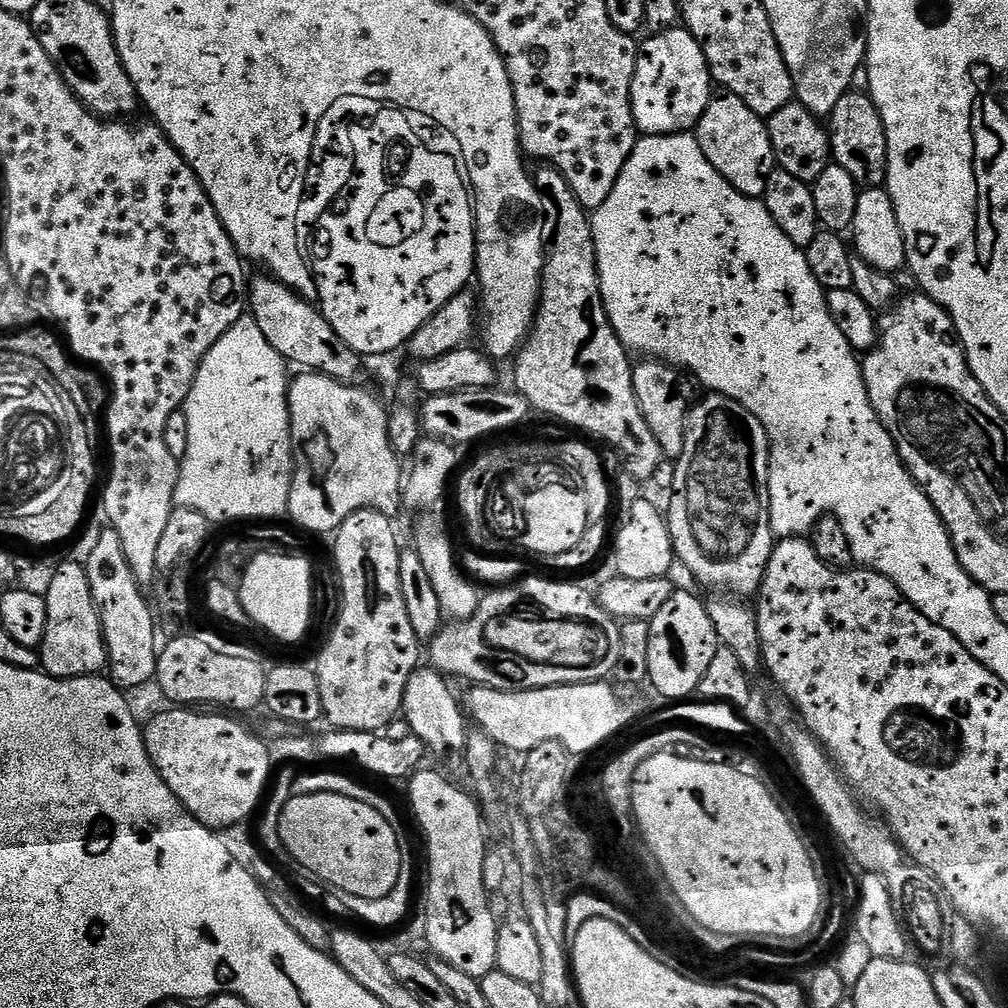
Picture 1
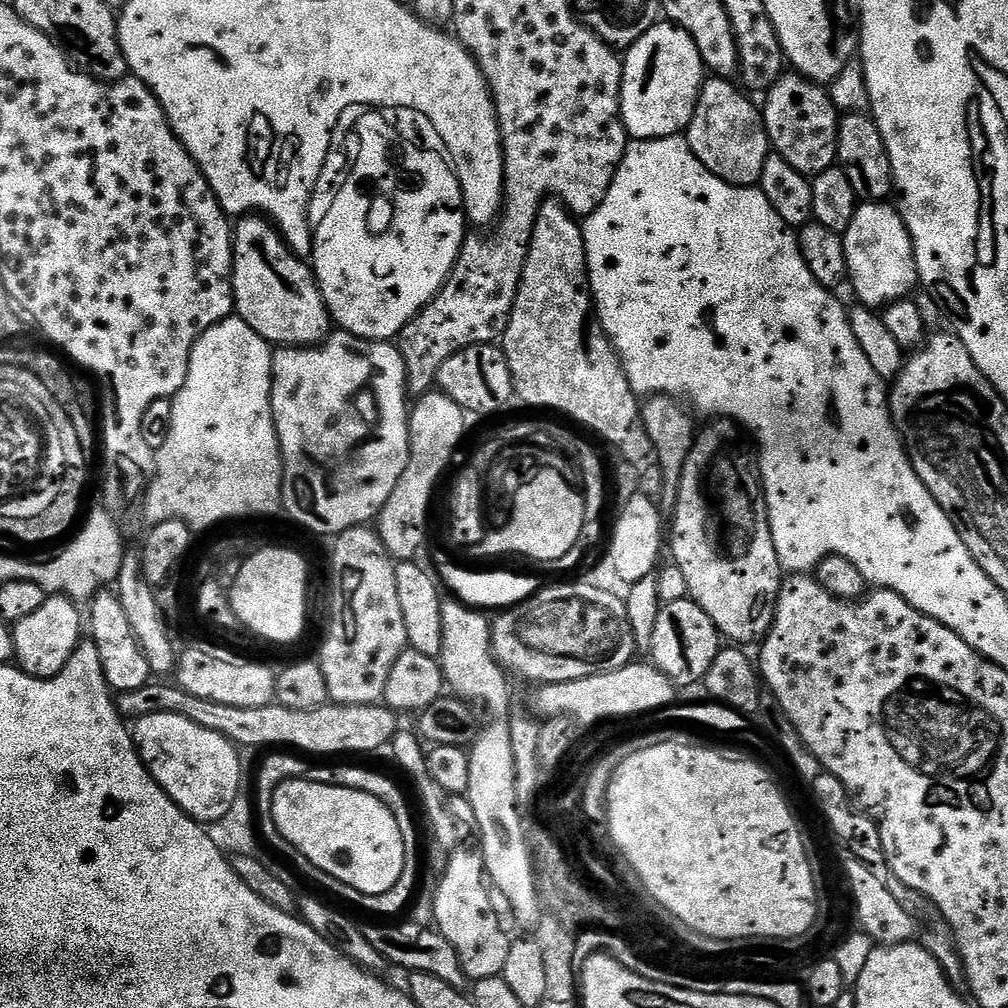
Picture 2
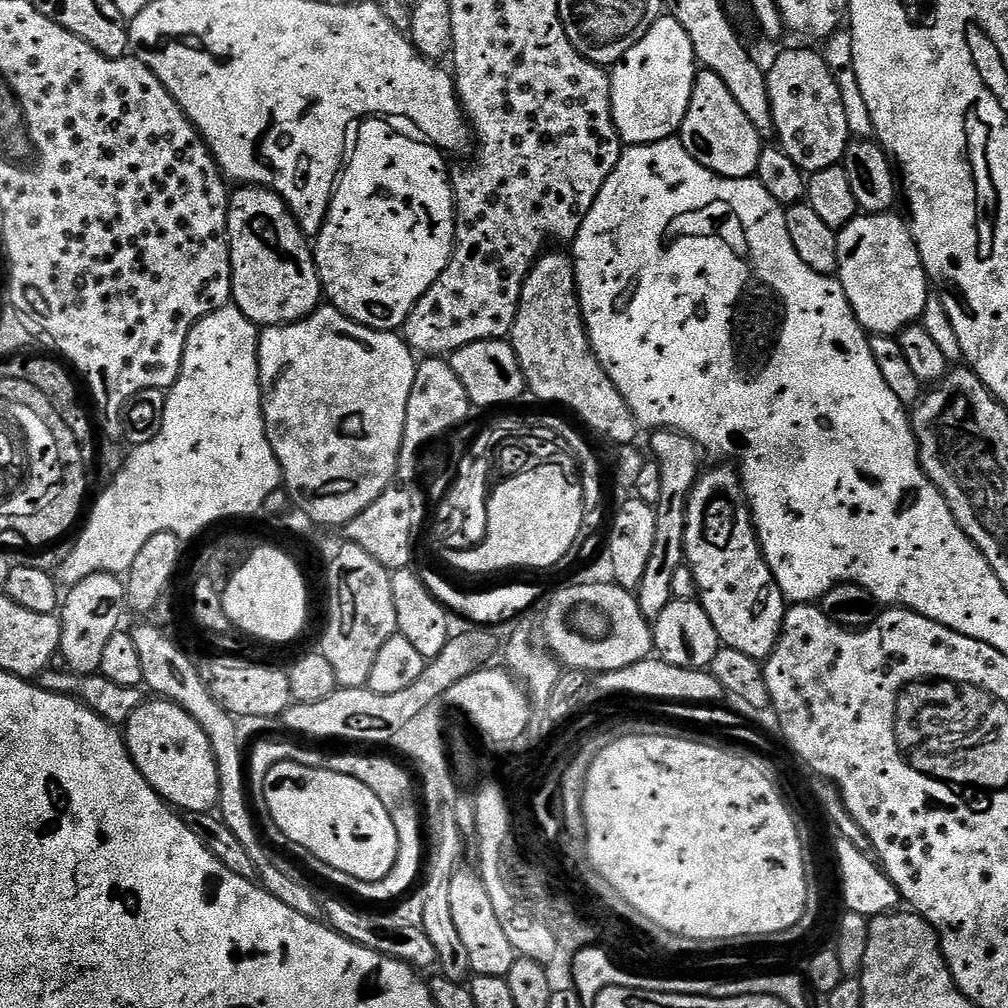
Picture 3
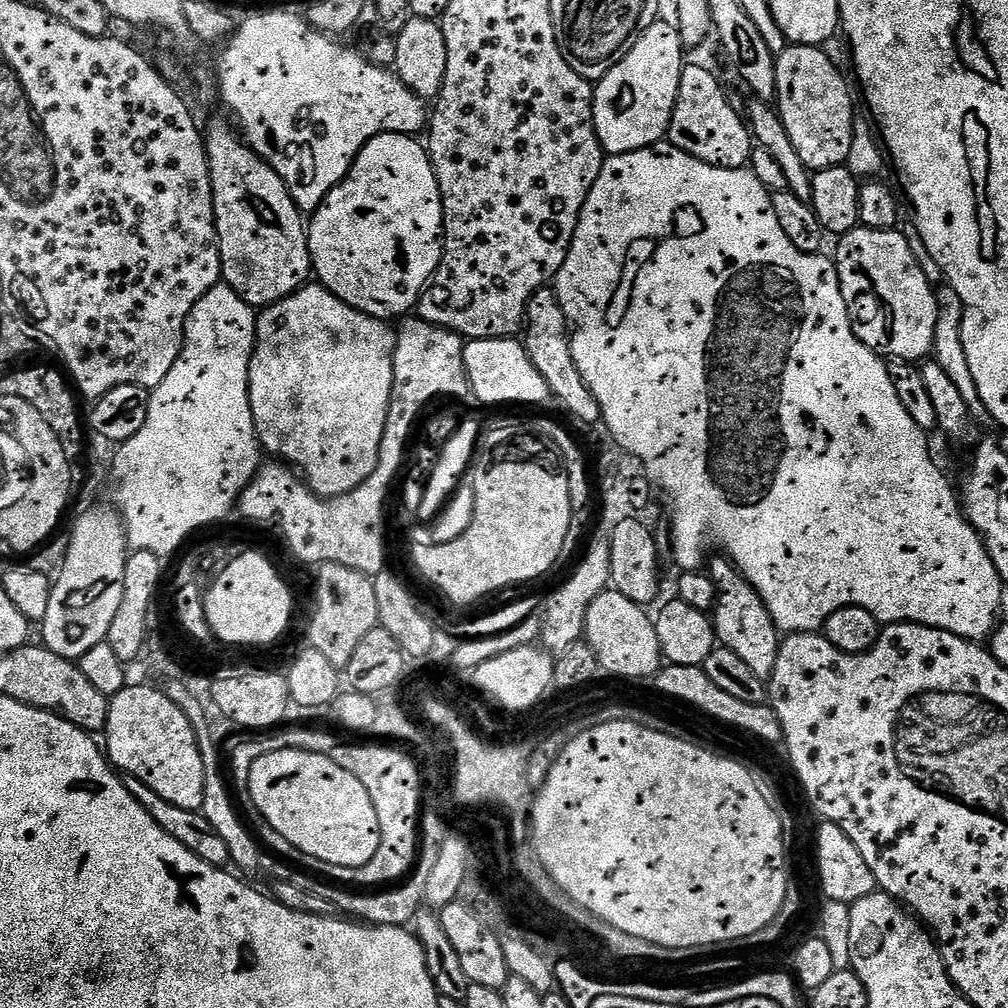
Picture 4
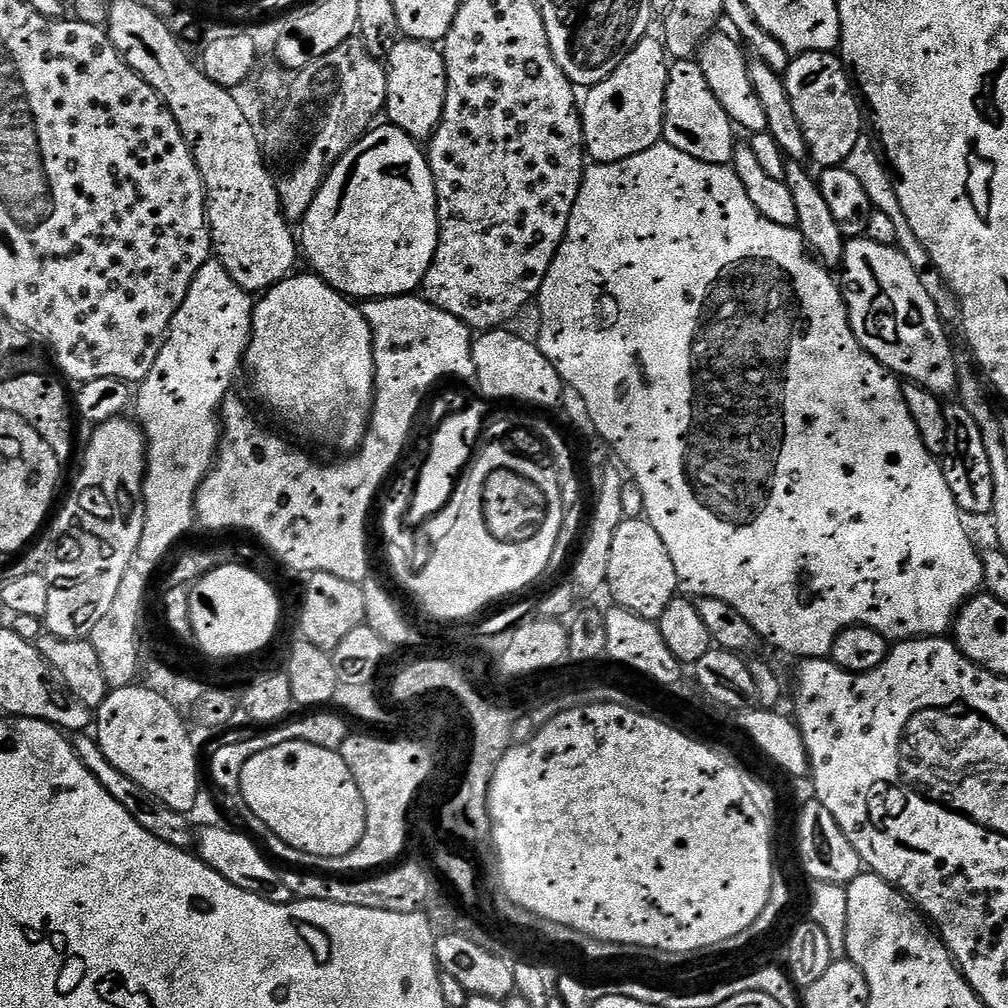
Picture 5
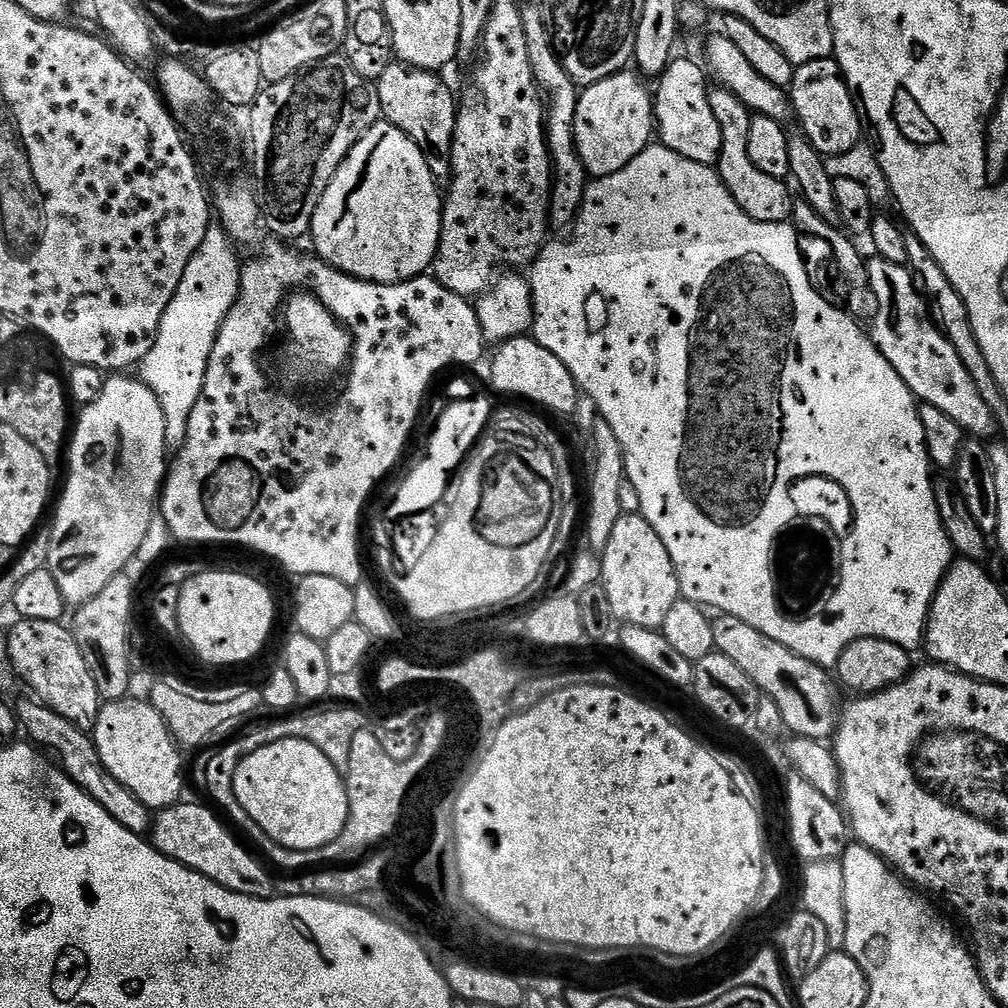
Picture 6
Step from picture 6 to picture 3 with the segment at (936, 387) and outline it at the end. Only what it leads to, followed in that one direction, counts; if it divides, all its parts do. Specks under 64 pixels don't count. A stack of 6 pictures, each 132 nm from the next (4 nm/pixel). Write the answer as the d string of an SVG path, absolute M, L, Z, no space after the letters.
M877 212L875 214L857 214L845 228L839 229L836 241L838 242L838 279L842 290L846 294L846 298L850 302L850 306L854 310L856 320L864 327L865 332L872 336L896 336L904 328L917 323L923 317L926 310L926 302L930 299L930 281L928 273L924 270L924 263L918 254L918 246L912 237L912 229L903 219L902 221L896 217L896 214L889 214L887 212Z

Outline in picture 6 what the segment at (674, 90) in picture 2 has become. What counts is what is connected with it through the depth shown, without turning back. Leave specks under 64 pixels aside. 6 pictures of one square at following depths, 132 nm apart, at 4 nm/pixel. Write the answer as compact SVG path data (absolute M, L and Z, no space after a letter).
M625 70L615 72L610 78L597 84L589 84L579 93L577 116L574 118L574 134L576 135L577 154L589 177L609 176L622 170L622 166L638 158L638 154L642 154L642 150L653 143L654 96L643 82L645 83L635 71Z

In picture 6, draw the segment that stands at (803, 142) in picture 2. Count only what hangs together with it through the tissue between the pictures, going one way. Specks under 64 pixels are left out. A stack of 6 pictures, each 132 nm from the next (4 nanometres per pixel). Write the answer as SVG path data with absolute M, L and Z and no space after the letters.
M835 59L806 62L796 68L790 89L791 111L800 119L799 131L827 158L844 154L862 140L856 103Z

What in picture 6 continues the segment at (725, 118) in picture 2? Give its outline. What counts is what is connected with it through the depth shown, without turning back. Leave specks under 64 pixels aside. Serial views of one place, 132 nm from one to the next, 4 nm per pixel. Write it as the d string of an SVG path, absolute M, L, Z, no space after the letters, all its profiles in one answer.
M680 58L668 63L668 68L658 77L660 85L654 88L654 128L659 143L674 150L674 154L682 154L682 158L690 158L690 162L715 165L722 150L722 130L718 130L714 110L710 110L709 77L699 66L692 60Z

